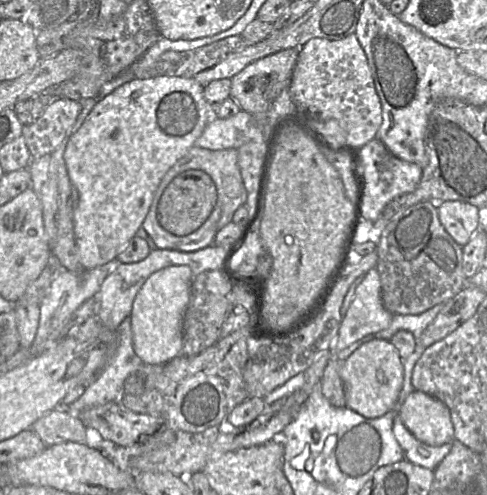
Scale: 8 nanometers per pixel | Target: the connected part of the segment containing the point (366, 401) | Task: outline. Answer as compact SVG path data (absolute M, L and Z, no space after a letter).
M373 339L356 349L342 364L346 407L365 418L379 418L393 410L398 400L404 367L395 346L384 339Z

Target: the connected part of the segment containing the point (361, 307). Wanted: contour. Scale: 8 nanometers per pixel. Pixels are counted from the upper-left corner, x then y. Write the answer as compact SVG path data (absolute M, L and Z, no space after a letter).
M375 267L371 268L357 287L338 336L330 345L331 358L361 338L388 328L392 318L381 299L380 275Z

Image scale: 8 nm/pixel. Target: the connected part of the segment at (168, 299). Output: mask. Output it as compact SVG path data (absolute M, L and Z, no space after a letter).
M186 265L168 266L154 272L137 293L130 314L133 348L144 364L166 364L180 355L183 319L194 275Z

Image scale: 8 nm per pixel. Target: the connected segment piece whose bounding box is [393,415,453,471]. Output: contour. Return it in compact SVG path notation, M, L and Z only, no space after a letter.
M399 415L394 419L393 434L408 461L432 471L448 455L453 446L452 442L440 446L431 446L421 442L405 427Z

